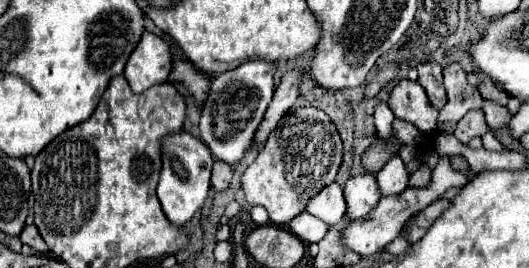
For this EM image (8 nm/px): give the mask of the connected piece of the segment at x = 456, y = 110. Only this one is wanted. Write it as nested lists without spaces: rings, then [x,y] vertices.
[[[449,64],[443,70],[445,88],[449,102],[445,108],[439,110],[439,122],[437,130],[443,134],[453,134],[455,124],[469,112],[469,110],[483,110],[483,98],[473,90],[467,82],[465,72],[459,64]]]

